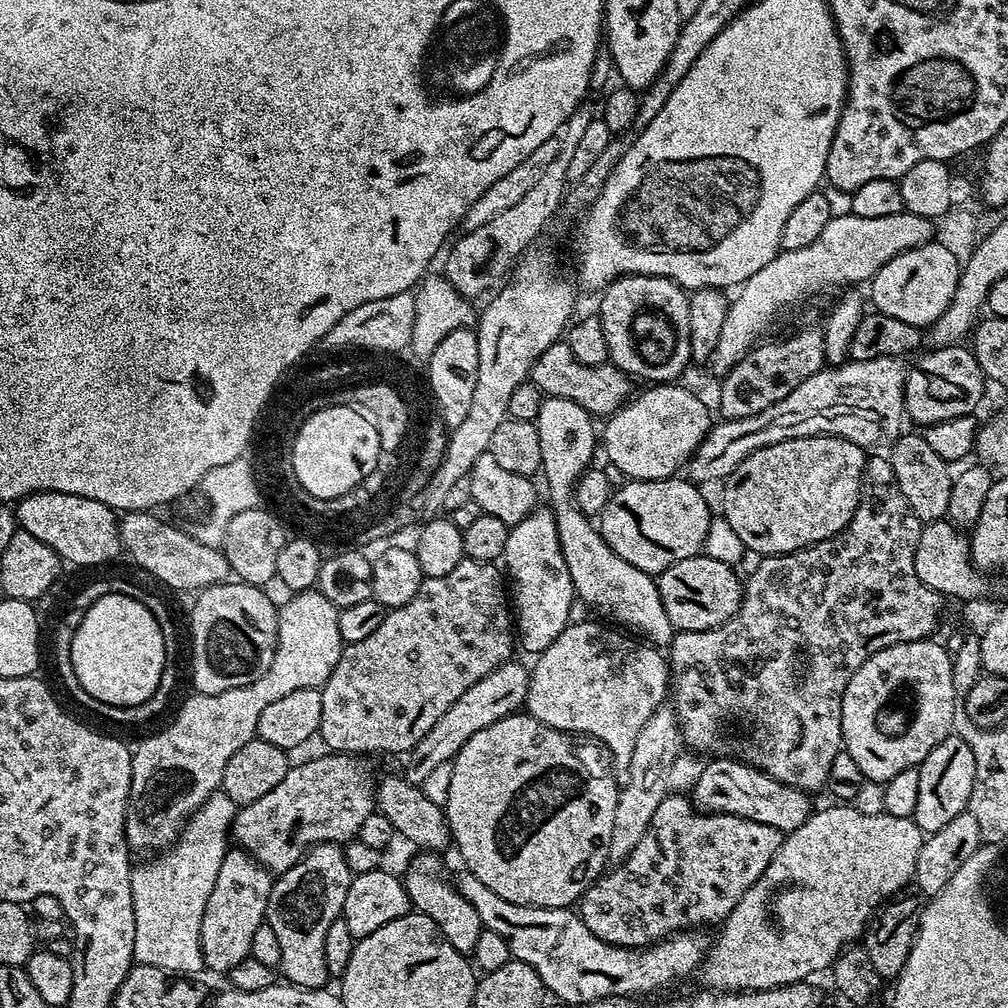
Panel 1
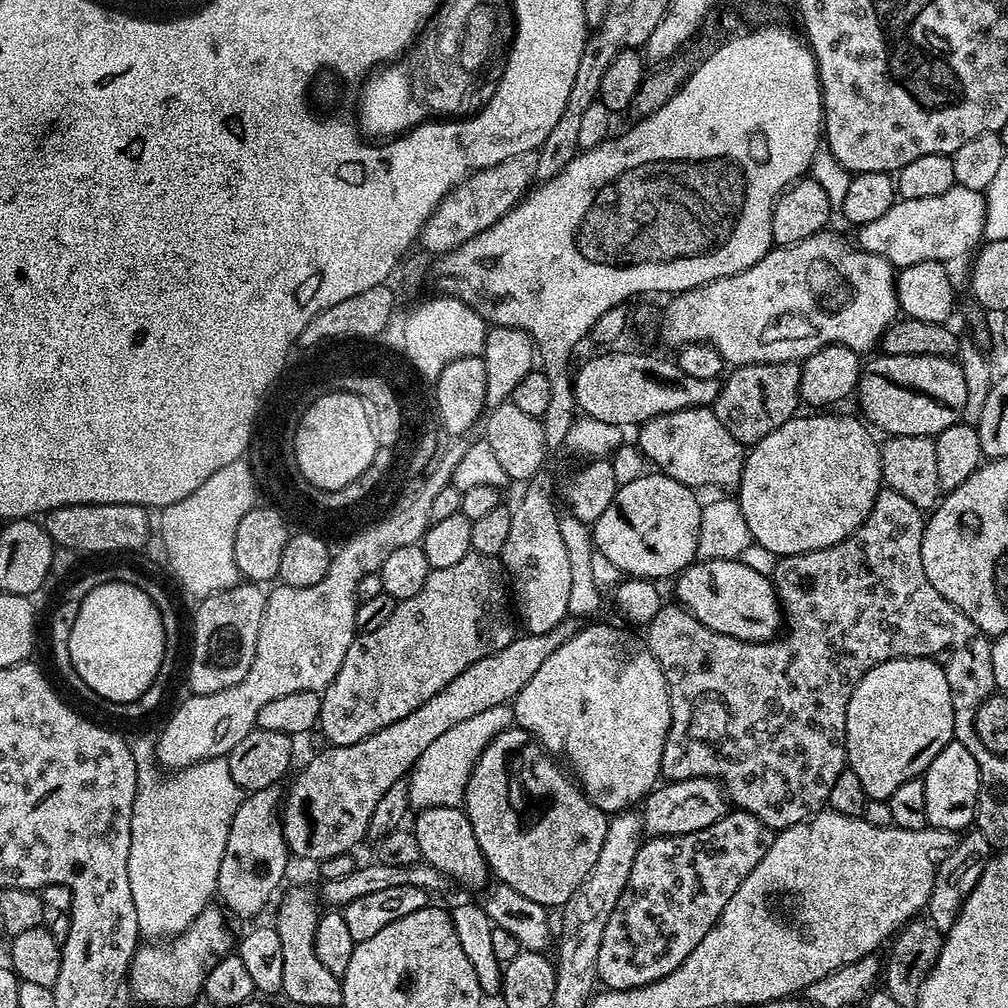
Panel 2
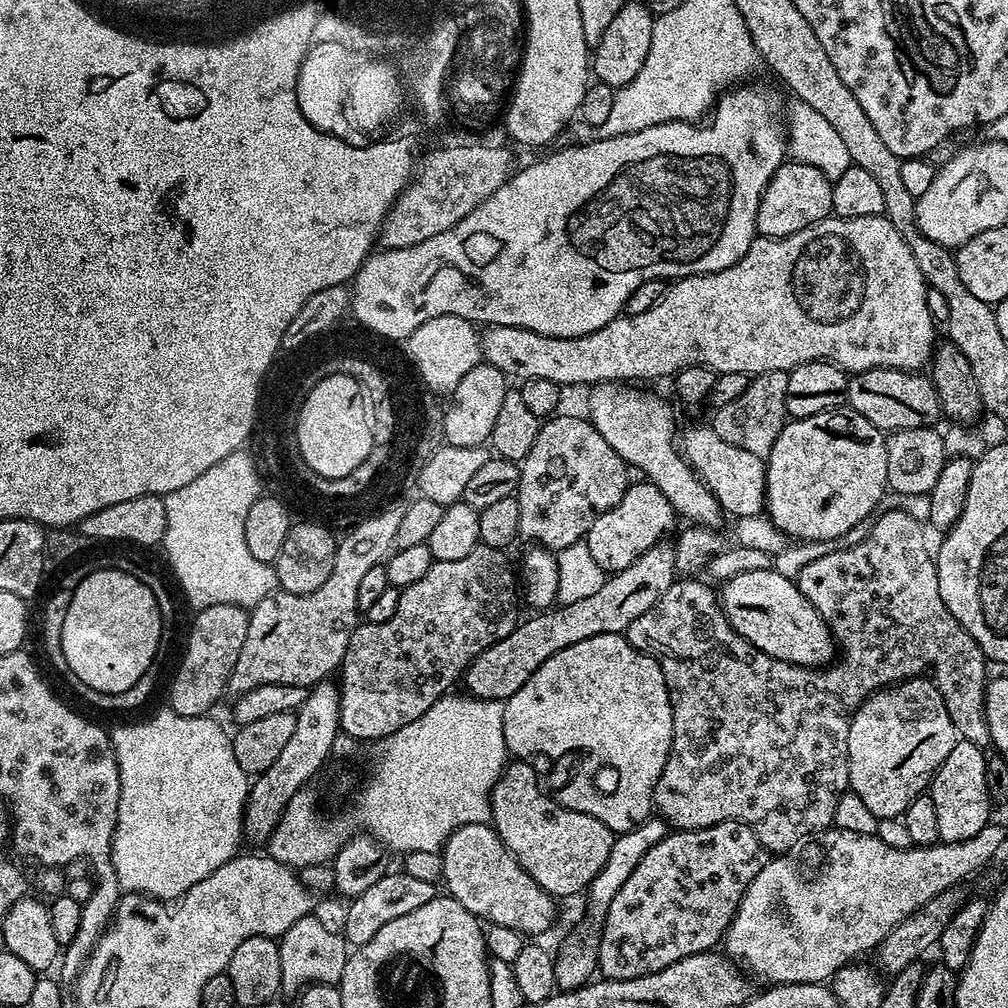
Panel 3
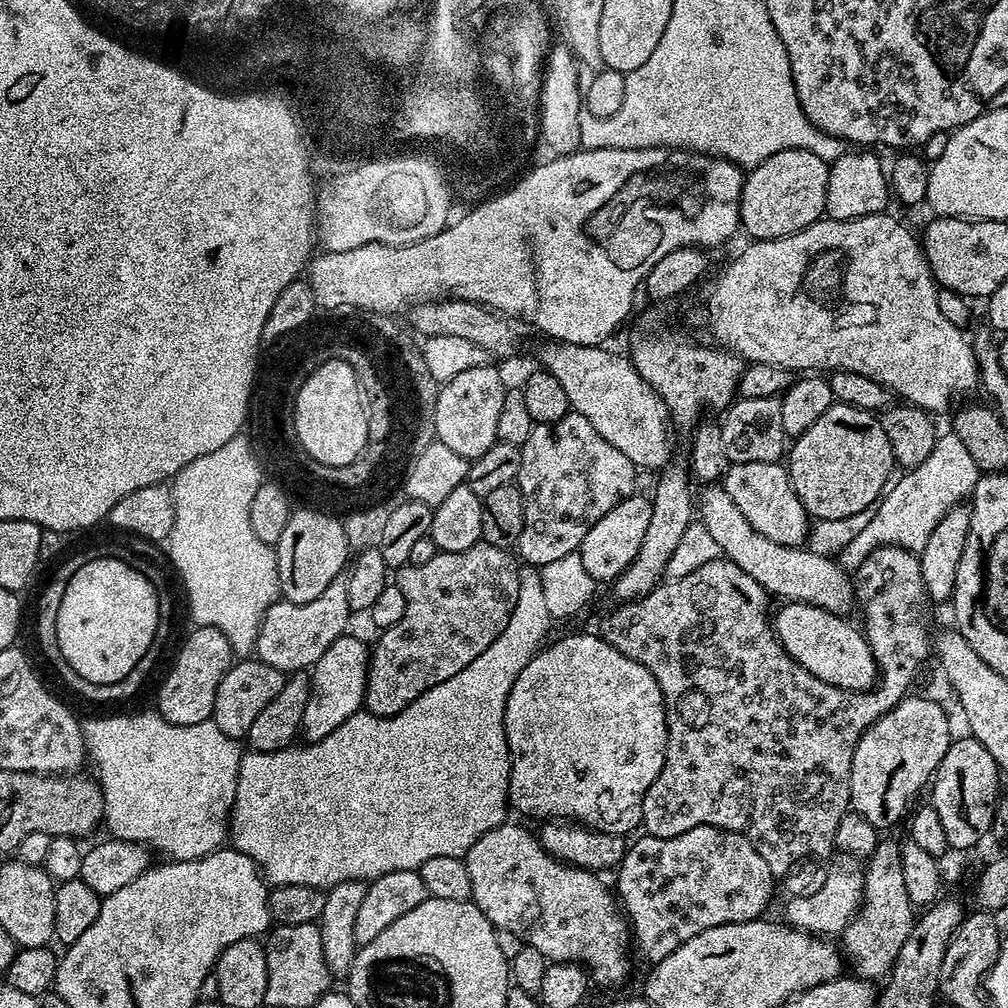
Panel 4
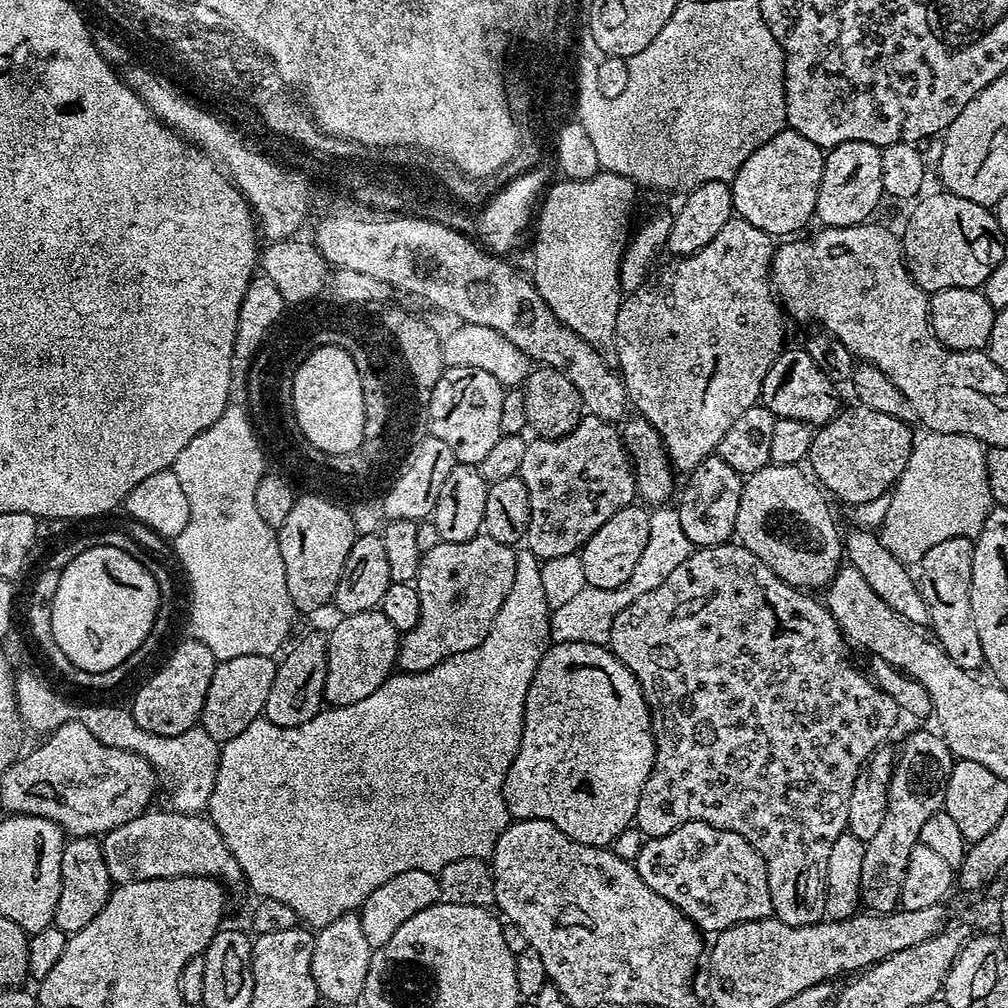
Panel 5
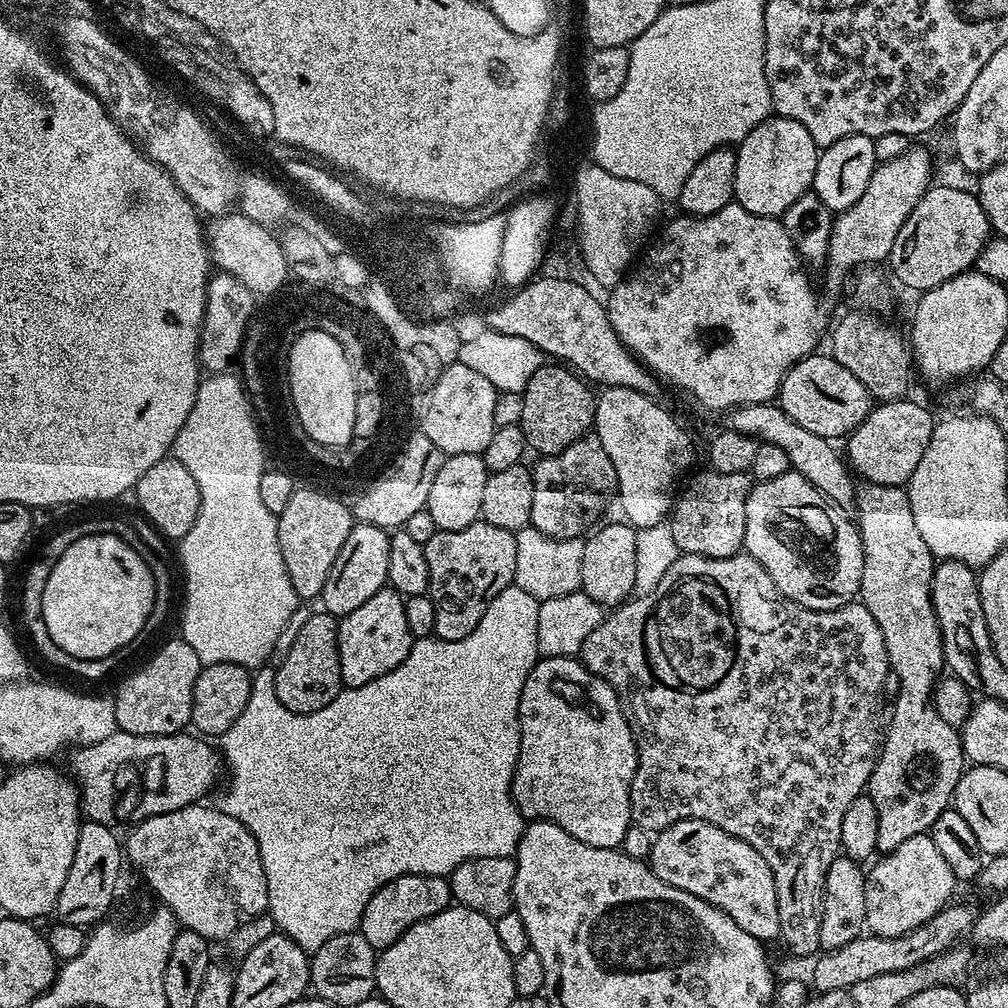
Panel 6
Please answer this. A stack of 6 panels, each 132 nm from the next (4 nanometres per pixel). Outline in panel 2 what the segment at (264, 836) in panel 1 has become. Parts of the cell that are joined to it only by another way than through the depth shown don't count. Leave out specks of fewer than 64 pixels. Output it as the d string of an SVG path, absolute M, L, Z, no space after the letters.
M567 618L554 626L549 633L517 635L516 639L510 642L510 646L502 646L502 650L486 658L480 658L478 662L474 662L474 666L468 666L462 674L458 674L458 678L454 678L454 682L438 690L434 698L422 702L418 710L410 710L406 718L398 718L398 722L390 722L386 730L378 730L378 734L370 734L370 738L362 738L362 742L354 742L350 746L325 747L325 752L318 753L297 774L296 781L289 786L288 792L286 788L279 818L284 828L289 853L293 857L301 856L304 860L319 862L326 858L334 858L334 854L352 852L355 844L368 836L370 818L382 794L386 794L386 790L390 790L394 782L405 779L411 773L412 767L418 762L426 746L431 746L440 735L446 734L450 726L458 726L458 722L466 722L466 718L474 718L474 714L482 714L482 710L490 710L494 706L515 701L522 686L526 686L526 682L534 678L534 673L541 668L542 662L546 662L546 658L550 658L550 654L554 654L554 650L558 650L558 646L562 646L562 642L569 640L577 630L577 621Z

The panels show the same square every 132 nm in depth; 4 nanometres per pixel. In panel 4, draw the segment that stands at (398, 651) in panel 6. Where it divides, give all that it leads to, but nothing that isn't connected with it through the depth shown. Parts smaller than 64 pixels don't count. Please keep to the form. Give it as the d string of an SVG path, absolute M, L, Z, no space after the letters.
M345 634L330 644L326 654L318 658L318 662L310 669L310 702L306 702L306 714L302 718L302 736L308 742L315 742L326 738L346 718L350 718L355 712L365 707L364 695L366 694L366 682L368 681L368 661L370 659L369 645L364 645L356 636Z

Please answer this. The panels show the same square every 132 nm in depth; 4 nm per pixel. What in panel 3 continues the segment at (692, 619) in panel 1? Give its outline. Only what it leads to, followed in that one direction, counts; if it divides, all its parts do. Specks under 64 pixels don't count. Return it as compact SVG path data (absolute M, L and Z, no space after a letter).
M771 566L738 574L723 581L721 588L718 597L728 625L758 651L803 668L823 668L833 663L838 652L837 643L818 610L802 594L796 580L778 574Z

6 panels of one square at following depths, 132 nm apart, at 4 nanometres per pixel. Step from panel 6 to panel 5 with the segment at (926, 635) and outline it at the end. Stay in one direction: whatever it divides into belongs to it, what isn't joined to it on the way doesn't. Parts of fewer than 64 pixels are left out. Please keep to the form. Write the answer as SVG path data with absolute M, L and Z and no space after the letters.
M935 731L914 733L905 742L900 756L898 752L890 778L886 818L882 818L878 834L874 834L864 846L860 898L865 909L876 914L897 911L902 884L906 882L910 850L920 843L926 821L943 809L953 763L954 757L947 742Z

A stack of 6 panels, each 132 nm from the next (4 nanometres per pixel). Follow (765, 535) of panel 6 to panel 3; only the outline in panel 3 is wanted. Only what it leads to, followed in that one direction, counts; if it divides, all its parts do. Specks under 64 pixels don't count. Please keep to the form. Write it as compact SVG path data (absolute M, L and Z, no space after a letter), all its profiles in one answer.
M711 426L704 428L683 429L682 439L678 447L684 454L696 477L712 491L721 509L732 518L741 516L759 516L765 511L764 502L764 470L765 461L758 454L750 454L750 450L738 450L738 446L730 446L723 438L714 434Z

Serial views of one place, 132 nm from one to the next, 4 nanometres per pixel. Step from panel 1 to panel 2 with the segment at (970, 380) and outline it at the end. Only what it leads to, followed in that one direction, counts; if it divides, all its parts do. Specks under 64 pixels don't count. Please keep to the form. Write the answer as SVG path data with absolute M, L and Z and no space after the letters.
M876 354L872 358L873 360L869 364L867 361L861 367L858 397L860 396L860 408L864 411L863 419L873 429L881 428L888 436L930 436L935 438L942 430L961 423L965 419L966 381L960 365L953 357Z

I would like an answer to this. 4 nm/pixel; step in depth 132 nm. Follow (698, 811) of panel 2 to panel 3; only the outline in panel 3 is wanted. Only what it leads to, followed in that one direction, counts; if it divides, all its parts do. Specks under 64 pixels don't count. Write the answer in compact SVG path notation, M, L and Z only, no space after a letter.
M659 818L644 820L638 827L629 832L622 832L616 836L614 846L610 846L610 858L606 858L606 866L598 870L596 877L589 882L586 889L588 902L584 908L585 916L576 924L576 929L560 944L560 949L555 949L552 961L554 962L554 982L557 989L569 992L575 988L589 983L597 975L600 962L600 939L604 929L604 919L610 910L610 902L614 902L614 894L622 890L626 878L634 872L634 866L642 860L646 850L650 850L664 837L669 835L669 825Z

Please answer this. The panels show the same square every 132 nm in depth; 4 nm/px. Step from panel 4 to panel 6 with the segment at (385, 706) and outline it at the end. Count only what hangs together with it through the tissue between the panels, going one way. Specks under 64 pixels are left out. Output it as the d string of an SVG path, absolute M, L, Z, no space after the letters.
M484 519L466 526L466 530L437 531L426 542L426 562L430 566L428 595L436 611L435 635L442 640L466 638L486 612L490 602L515 578L515 535L502 526L490 526Z

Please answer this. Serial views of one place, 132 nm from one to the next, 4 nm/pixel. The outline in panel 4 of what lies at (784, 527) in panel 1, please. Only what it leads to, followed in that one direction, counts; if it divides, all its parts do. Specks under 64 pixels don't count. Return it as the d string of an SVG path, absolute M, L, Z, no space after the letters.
M833 402L830 410L826 410L826 414L810 426L810 430L791 441L786 452L786 467L790 482L809 517L822 520L849 517L877 503L889 487L888 475L894 469L894 461L890 438L886 438L886 430L882 430L879 419L873 413Z

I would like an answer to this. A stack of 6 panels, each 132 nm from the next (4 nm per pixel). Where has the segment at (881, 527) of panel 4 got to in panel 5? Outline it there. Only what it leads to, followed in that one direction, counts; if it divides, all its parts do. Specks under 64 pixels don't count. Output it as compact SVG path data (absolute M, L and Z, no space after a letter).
M925 431L924 437L917 439L912 446L910 462L906 462L906 470L902 470L896 481L890 508L884 523L878 528L880 541L894 554L896 560L904 561L905 565L919 565L922 554L930 550L930 546L938 546L938 542L946 542L946 538L959 536L975 537L982 530L988 513L994 507L990 494L988 475L986 474L985 445L972 436L962 434L938 434Z

